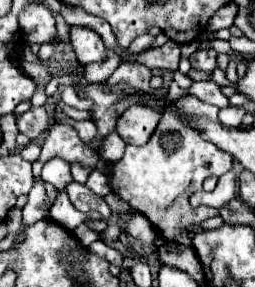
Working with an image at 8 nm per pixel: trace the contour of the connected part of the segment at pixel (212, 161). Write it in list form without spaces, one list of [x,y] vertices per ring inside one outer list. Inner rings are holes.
[[[193,95],[179,97],[175,109],[165,109],[163,119],[157,125],[151,139],[141,145],[127,145],[123,159],[109,163],[109,185],[115,195],[119,195],[125,203],[131,205],[133,211],[145,215],[157,235],[167,243],[175,241],[177,235],[195,227],[209,219],[217,217],[219,209],[201,205],[196,209],[189,205],[189,197],[195,191],[203,189],[203,182],[211,175],[221,175],[223,171],[231,169],[233,157],[221,151],[217,145],[207,143],[201,131],[191,127],[191,119],[209,119],[217,121],[217,107],[211,107],[203,101],[197,101]],[[177,201],[177,203],[175,203]],[[171,209],[171,211],[169,211]],[[191,226],[191,227],[190,227]]]

